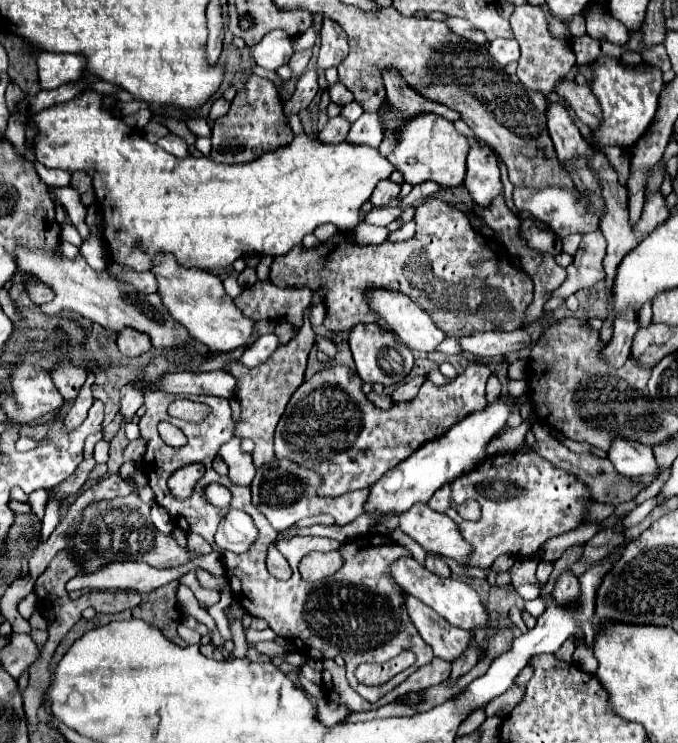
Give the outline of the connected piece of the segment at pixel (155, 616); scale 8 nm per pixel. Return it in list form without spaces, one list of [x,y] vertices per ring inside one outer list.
[[[178,581],[156,589],[140,605],[140,611],[136,611],[136,617],[144,617],[144,621],[158,627],[172,643],[186,647],[186,641],[176,633],[182,621],[182,613],[176,611],[176,591],[178,591]]]

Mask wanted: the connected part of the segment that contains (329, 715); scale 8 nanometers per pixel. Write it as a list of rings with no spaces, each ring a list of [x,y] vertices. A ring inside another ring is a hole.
[[[320,699],[320,707],[316,707],[316,719],[322,721],[322,725],[332,727],[336,723],[340,723],[344,717],[348,717],[348,709],[340,703],[328,701],[328,699]]]

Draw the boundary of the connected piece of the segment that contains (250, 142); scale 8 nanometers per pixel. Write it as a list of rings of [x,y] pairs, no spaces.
[[[250,75],[248,83],[236,93],[230,111],[214,121],[212,129],[212,151],[208,159],[216,163],[250,163],[256,157],[288,145],[294,139],[292,129],[284,123],[282,115],[282,101],[272,81]]]

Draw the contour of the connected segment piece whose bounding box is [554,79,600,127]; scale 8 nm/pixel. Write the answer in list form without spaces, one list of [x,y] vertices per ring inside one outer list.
[[[560,79],[560,83],[556,85],[554,91],[566,101],[566,105],[570,109],[574,109],[574,113],[588,127],[596,127],[600,123],[600,107],[588,85],[578,85],[576,81]]]

